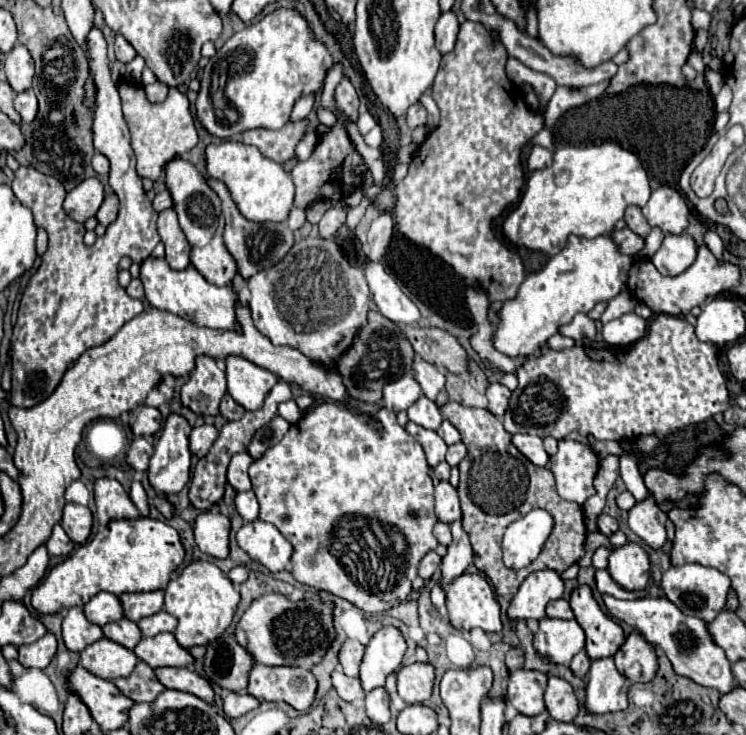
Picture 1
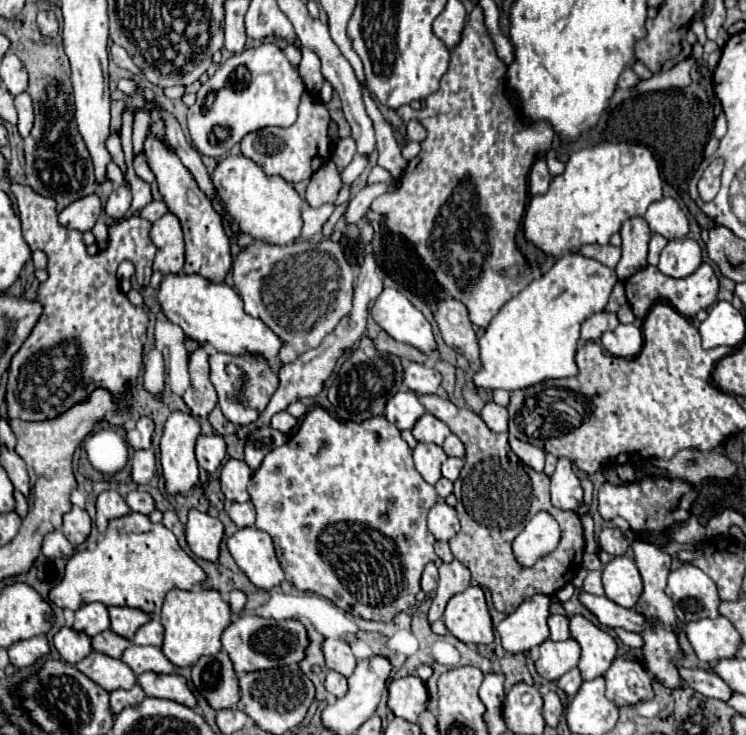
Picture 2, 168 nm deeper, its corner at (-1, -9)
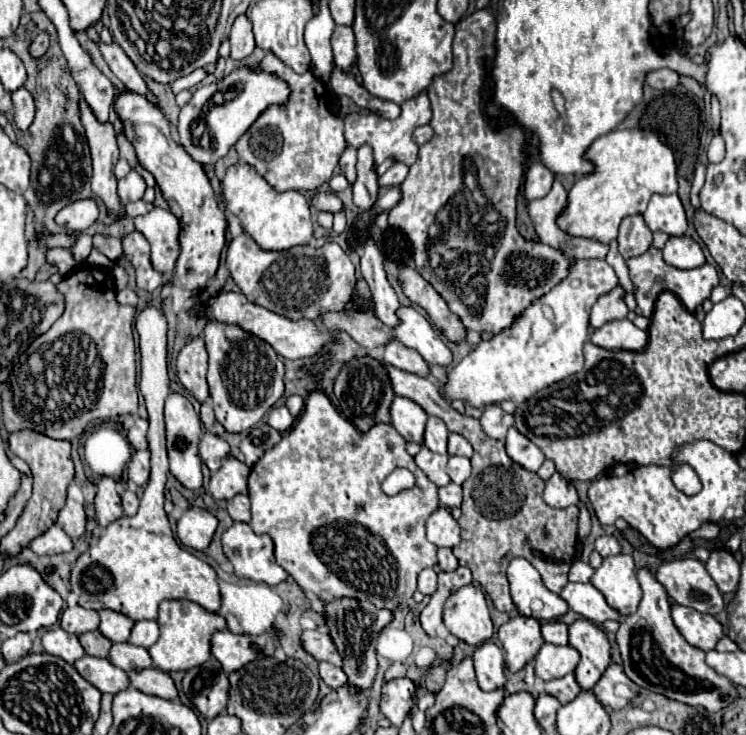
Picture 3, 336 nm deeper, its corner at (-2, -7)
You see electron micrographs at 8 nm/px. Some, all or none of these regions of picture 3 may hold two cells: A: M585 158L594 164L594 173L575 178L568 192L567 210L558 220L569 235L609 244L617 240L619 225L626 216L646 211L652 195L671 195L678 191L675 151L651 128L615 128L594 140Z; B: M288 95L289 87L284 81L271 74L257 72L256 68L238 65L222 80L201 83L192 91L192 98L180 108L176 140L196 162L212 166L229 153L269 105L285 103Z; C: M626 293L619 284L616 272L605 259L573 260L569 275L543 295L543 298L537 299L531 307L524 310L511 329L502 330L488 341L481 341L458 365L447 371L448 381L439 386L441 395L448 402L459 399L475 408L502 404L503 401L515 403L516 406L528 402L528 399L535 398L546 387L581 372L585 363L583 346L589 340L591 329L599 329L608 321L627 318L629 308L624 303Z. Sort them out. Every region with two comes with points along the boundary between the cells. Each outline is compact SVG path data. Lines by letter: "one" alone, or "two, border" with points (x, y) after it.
A: one
B: one
C: two, border (618, 284), (605, 291), (593, 303), (589, 317), (590, 329)

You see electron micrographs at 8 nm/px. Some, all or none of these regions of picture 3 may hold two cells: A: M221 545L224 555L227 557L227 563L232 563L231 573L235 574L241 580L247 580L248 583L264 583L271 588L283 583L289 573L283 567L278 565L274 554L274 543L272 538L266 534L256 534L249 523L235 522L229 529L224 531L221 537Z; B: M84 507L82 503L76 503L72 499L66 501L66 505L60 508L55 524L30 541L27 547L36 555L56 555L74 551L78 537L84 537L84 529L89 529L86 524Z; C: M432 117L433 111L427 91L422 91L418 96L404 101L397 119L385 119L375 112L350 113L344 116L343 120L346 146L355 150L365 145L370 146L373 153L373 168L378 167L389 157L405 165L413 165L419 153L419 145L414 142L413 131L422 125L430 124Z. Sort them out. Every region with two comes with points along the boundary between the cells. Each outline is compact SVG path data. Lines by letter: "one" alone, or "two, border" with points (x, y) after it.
A: one
B: two, border (55, 524), (65, 532), (74, 542)
C: one

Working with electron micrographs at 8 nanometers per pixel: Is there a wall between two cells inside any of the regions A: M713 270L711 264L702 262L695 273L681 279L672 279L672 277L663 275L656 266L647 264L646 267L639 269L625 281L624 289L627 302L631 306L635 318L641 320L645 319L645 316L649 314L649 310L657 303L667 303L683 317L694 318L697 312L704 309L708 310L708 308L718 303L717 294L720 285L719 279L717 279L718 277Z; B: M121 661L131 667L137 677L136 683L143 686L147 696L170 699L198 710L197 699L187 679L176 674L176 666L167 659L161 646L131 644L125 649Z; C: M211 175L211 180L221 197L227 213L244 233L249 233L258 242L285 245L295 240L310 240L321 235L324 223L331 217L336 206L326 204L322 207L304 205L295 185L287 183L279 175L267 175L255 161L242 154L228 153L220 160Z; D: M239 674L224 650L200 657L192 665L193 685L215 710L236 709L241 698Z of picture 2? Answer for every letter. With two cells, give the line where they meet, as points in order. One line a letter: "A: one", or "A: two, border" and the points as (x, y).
A: one
B: two, border (175, 674), (145, 671), (136, 676)
C: two, border (303, 204), (300, 210), (302, 227), (299, 238)
D: one

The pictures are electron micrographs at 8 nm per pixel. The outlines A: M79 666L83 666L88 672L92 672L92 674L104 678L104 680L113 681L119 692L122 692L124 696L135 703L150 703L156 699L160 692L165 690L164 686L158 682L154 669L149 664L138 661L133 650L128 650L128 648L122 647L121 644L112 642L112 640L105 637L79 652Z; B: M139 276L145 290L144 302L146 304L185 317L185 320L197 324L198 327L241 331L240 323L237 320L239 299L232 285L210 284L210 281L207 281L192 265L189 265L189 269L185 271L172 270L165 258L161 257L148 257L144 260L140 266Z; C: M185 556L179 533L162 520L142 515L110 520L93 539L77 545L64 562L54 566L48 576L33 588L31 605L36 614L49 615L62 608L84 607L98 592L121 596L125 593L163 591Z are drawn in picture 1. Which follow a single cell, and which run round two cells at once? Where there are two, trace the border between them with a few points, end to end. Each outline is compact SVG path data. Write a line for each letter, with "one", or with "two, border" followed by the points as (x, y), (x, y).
A: two, border (138, 661), (128, 675), (116, 677), (112, 680)
B: one
C: one

